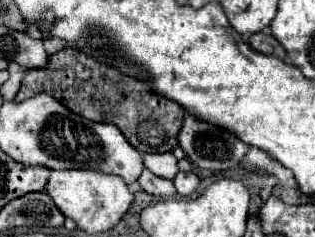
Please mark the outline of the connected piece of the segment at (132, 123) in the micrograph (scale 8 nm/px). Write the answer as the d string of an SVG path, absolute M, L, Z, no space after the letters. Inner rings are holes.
M62 49L50 57L50 63L44 69L26 71L16 99L28 99L40 91L50 93L80 117L118 125L128 143L140 153L164 153L178 145L184 109L178 103L152 93L144 81L124 75L118 67L96 61L82 49Z

